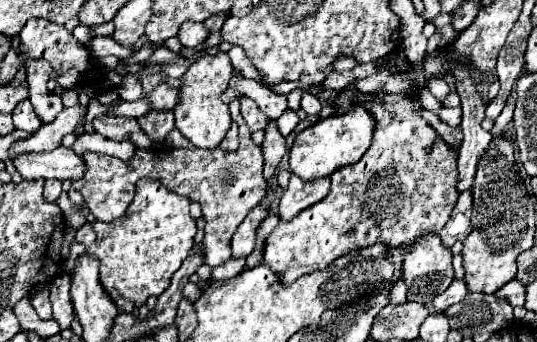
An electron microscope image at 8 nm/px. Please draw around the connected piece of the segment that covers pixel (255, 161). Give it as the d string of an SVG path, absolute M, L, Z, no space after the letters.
M236 95L236 99L230 103L232 119L236 119L240 127L240 147L236 151L222 151L222 149L198 149L198 147L166 148L166 149L138 149L138 153L130 161L120 161L110 155L94 155L86 153L86 177L80 181L72 181L72 187L82 193L86 207L98 221L114 221L122 217L132 203L134 197L134 185L138 179L158 179L168 191L188 197L190 201L196 201L202 205L202 213L206 219L206 225L210 229L204 229L204 253L206 263L212 267L222 265L230 259L230 239L242 219L254 209L260 199L266 195L266 179L262 177L262 149L254 145L250 137L250 129L246 127L242 115L240 115L240 99L242 95Z

